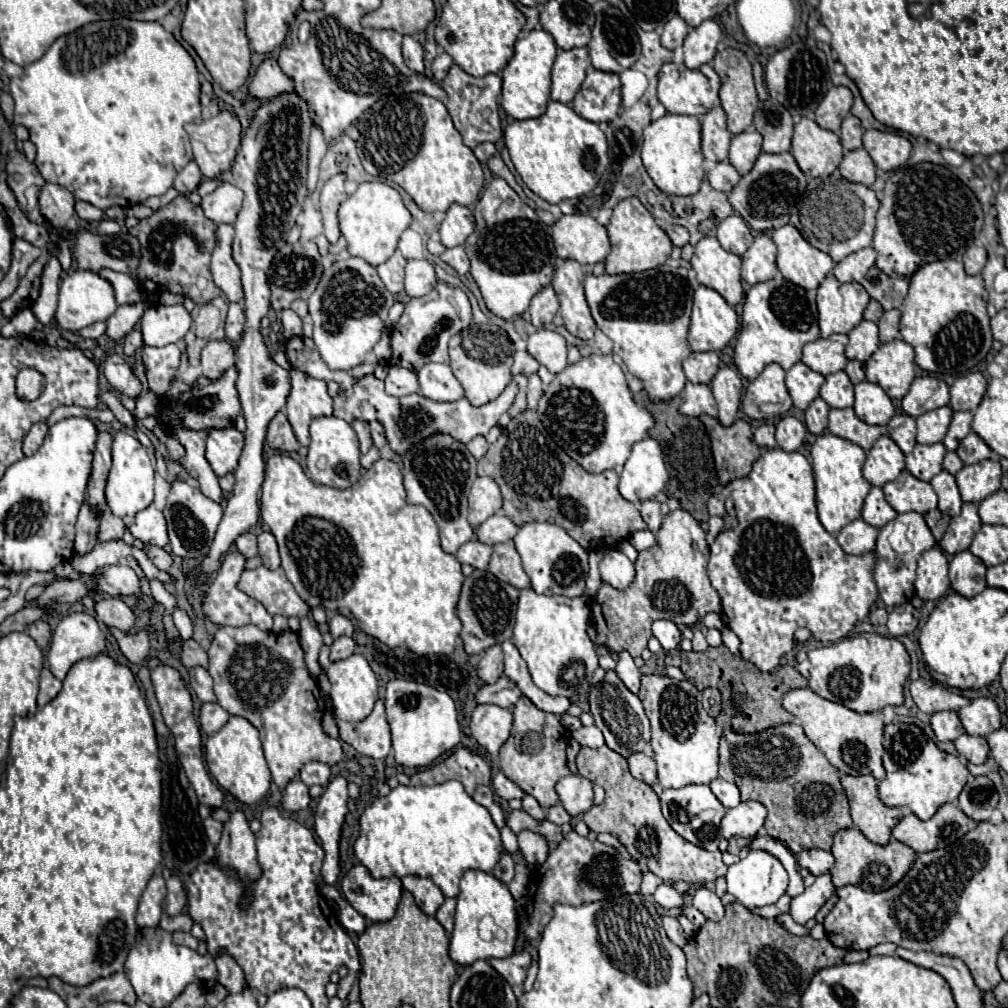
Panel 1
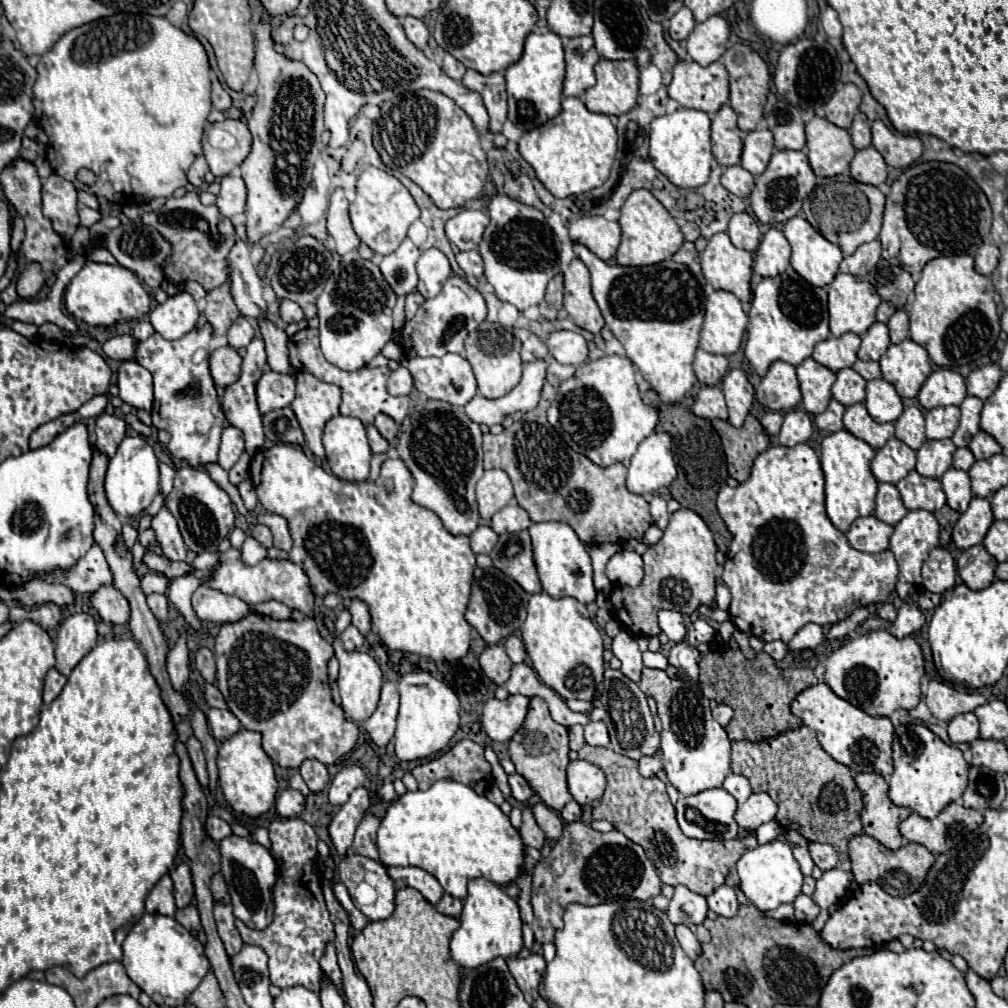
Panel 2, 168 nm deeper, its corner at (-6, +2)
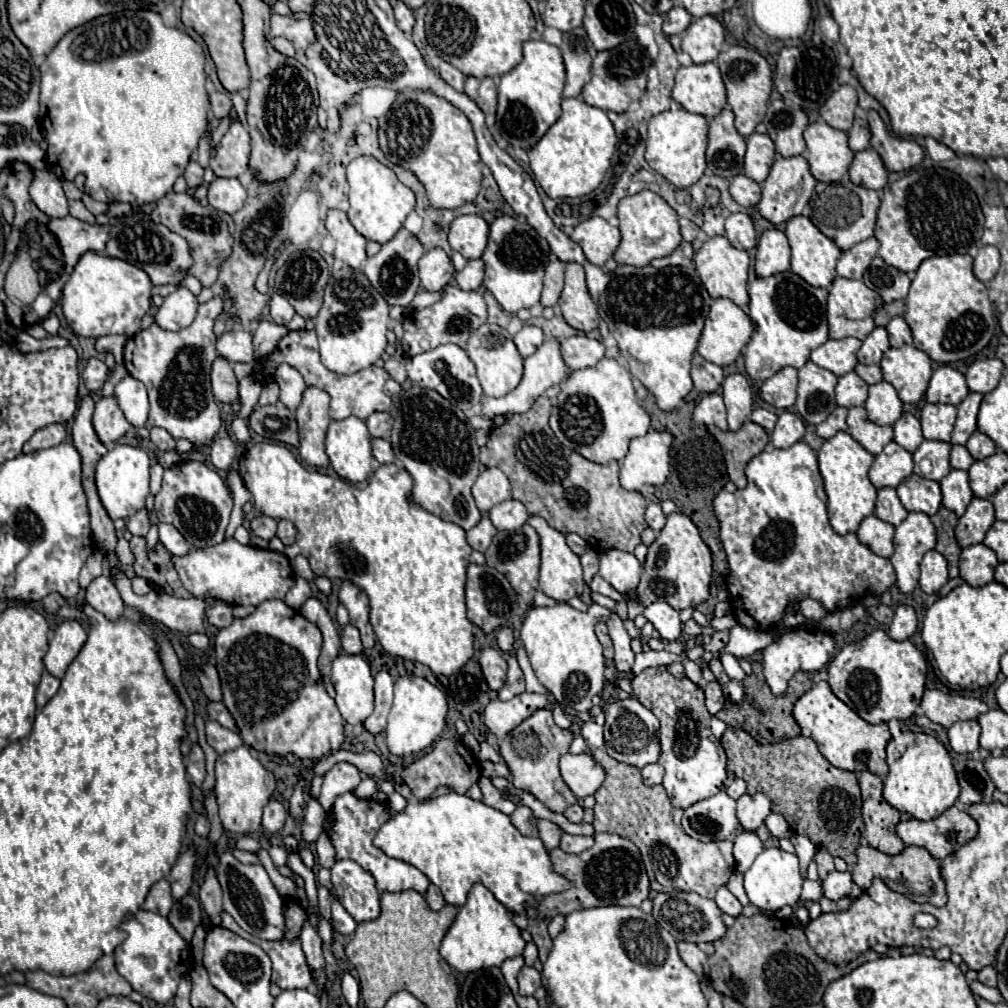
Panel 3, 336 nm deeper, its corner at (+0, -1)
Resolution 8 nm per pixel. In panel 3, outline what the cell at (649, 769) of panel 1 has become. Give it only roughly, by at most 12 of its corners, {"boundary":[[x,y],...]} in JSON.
{"boundary":[[658,763],[646,765],[642,781],[646,785],[662,783],[664,769]]}

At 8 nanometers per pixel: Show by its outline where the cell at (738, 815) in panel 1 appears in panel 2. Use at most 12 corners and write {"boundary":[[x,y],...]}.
{"boundary":[[766,792],[752,794],[738,806],[740,828],[754,832],[774,820],[776,802]]}

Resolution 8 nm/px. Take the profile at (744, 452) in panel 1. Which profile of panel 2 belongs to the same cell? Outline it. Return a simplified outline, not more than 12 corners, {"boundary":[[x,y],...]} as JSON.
{"boundary":[[754,416],[740,428],[712,420],[728,474],[748,480],[754,458],[770,446]]}

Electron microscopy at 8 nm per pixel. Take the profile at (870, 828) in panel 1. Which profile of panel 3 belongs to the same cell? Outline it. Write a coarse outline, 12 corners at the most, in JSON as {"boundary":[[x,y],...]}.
{"boundary":[[860,773],[862,837],[874,849],[898,855],[896,825],[910,815],[882,797],[882,779]]}

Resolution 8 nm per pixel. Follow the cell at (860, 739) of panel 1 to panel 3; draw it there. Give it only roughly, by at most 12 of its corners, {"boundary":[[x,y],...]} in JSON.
{"boundary":[[826,681],[794,705],[838,769],[886,777],[886,723],[866,723]]}

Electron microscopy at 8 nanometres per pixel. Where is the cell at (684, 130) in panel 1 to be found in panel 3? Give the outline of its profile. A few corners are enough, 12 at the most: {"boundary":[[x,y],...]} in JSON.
{"boundary":[[686,109],[650,119],[645,159],[676,187],[706,169],[708,123]]}

